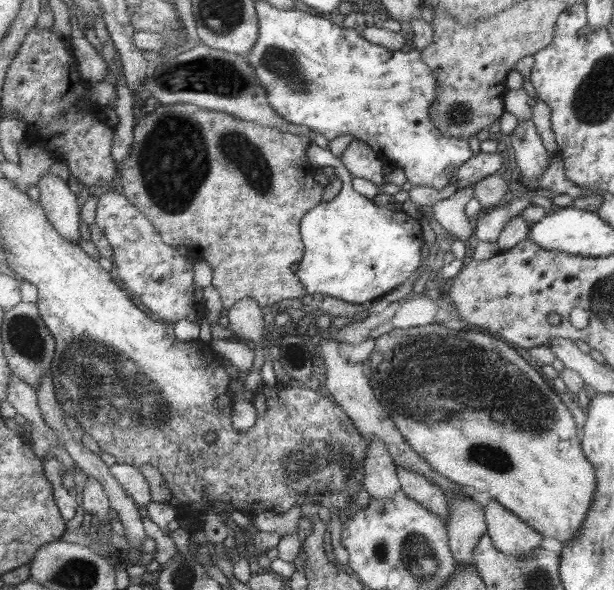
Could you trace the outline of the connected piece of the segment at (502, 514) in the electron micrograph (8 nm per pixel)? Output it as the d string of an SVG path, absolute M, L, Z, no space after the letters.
M491 499L483 507L483 511L486 533L498 552L508 556L524 556L539 547L543 535L497 501Z

